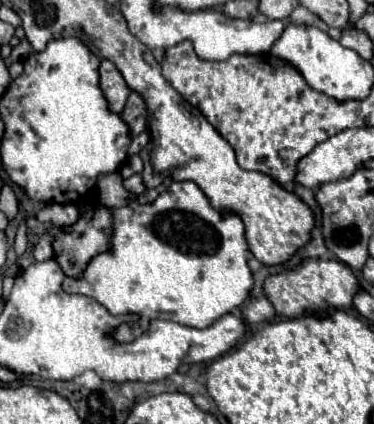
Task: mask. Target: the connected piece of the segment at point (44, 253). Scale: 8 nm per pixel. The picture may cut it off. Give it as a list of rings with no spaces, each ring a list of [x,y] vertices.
[[[44,233],[44,235],[40,237],[38,245],[34,247],[34,257],[36,257],[36,261],[46,261],[46,259],[52,259],[52,257],[54,257],[54,247],[52,247],[52,243],[54,243],[54,235]]]

